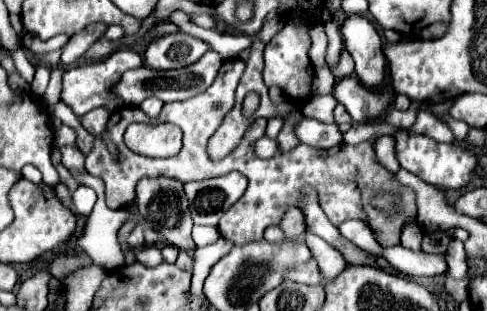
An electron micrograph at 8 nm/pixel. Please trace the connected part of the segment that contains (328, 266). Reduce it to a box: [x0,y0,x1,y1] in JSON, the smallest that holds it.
[304,229,346,281]

